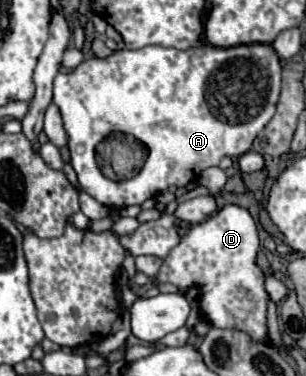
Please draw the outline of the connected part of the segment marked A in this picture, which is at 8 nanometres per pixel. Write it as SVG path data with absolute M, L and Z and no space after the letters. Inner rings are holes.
M148 45L138 51L114 51L110 57L84 59L70 73L58 73L54 77L54 103L58 105L64 129L68 133L70 165L78 175L80 191L90 193L98 203L124 209L130 205L142 205L168 187L184 187L196 181L208 167L220 163L222 157L240 157L252 149L256 135L276 113L280 97L280 57L272 45L236 45L236 47L194 47L186 51L168 49L160 45ZM112 133L124 133L136 137L144 149L146 159L138 175L130 181L112 181L102 175L94 151L100 141Z

